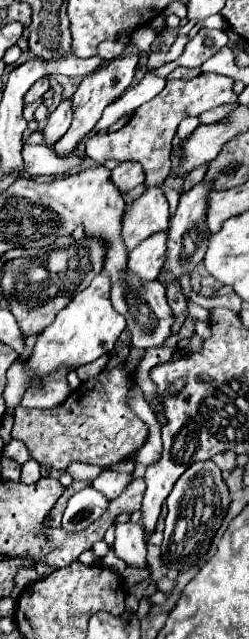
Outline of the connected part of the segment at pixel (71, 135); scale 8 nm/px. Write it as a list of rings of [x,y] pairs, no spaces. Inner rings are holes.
[[[126,55],[126,57],[118,59],[118,61],[112,61],[112,63],[104,65],[102,69],[94,71],[92,75],[84,77],[84,81],[80,83],[78,91],[76,91],[74,97],[72,97],[72,125],[70,125],[70,129],[66,131],[66,135],[64,135],[60,141],[56,141],[56,145],[54,145],[56,155],[64,157],[64,155],[72,153],[72,151],[78,147],[78,143],[94,129],[94,125],[96,125],[98,119],[102,117],[104,107],[110,105],[116,97],[120,97],[120,95],[126,91],[126,87],[132,83],[136,65],[138,65],[138,55]]]

